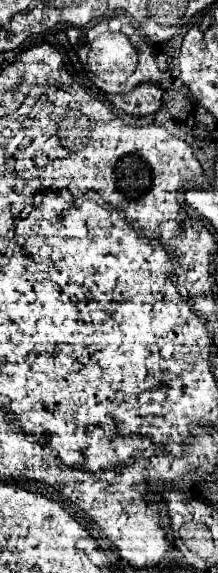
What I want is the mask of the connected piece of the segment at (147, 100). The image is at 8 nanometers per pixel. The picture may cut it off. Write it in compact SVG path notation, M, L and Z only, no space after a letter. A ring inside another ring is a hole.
M142 82L134 88L134 92L110 96L112 104L130 116L154 114L162 104L160 98L162 98L162 90L156 82Z

